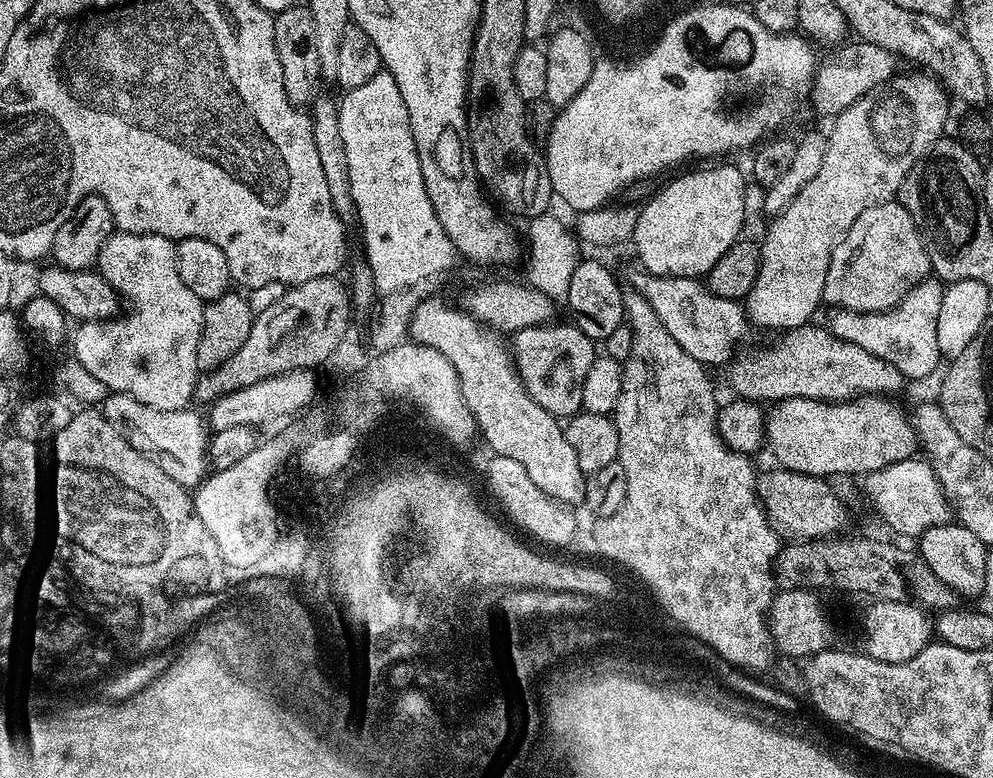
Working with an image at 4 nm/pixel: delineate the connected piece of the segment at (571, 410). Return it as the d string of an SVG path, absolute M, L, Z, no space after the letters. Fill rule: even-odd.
M549 322L546 324L535 324L532 328L518 330L510 340L510 355L515 367L516 374L525 392L538 406L542 406L551 416L557 418L571 418L581 411L580 387L586 378L587 371L598 357L597 345L586 334L582 334L576 329L576 325L571 322L556 324Z

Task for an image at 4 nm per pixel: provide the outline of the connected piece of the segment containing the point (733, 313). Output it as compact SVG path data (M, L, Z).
M640 274L635 291L654 310L658 322L700 364L725 364L733 359L736 346L750 329L745 309L737 301L715 296L699 279L691 276L654 276Z

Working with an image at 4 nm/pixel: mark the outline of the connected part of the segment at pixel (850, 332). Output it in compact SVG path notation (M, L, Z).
M925 278L919 284L912 285L911 290L885 312L836 310L826 324L833 336L848 343L856 343L862 350L896 366L901 377L920 380L930 375L936 363L942 360L938 348L937 323L944 291L939 279Z

